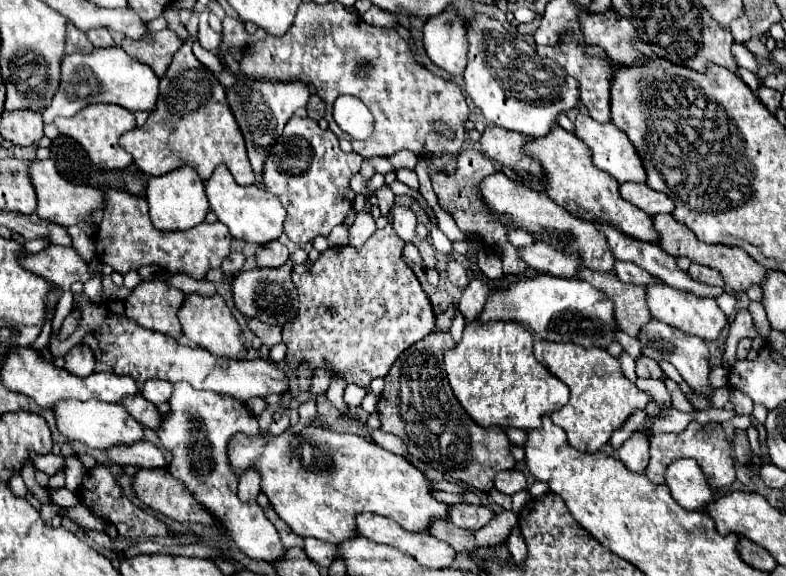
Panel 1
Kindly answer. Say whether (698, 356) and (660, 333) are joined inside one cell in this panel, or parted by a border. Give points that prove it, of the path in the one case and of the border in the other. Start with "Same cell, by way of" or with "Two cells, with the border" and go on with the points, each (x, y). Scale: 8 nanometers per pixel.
Same cell, by way of (680, 343)

